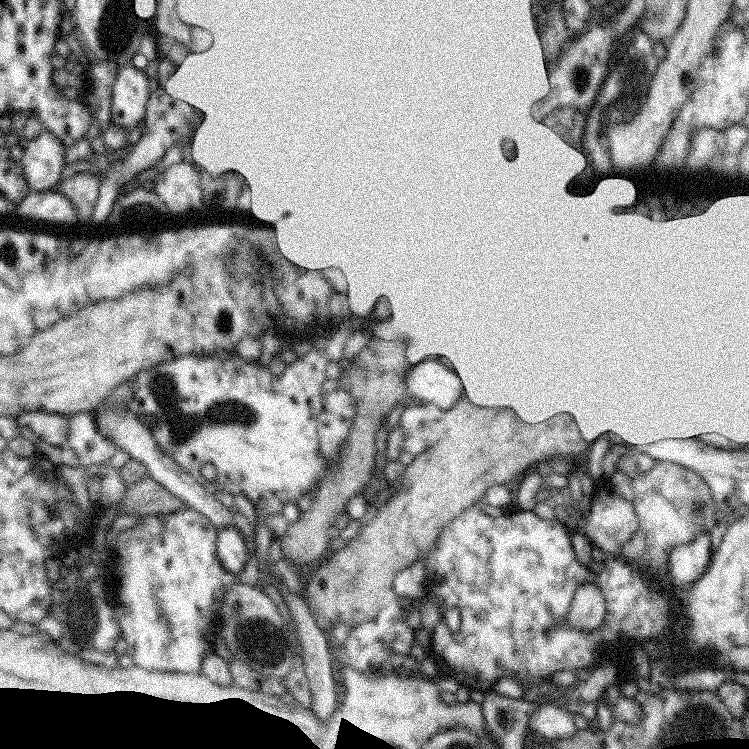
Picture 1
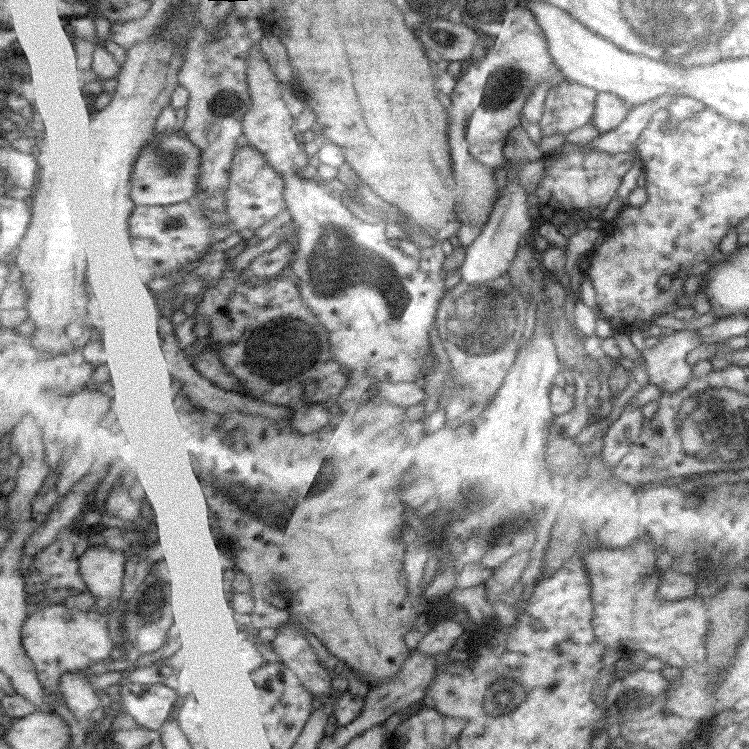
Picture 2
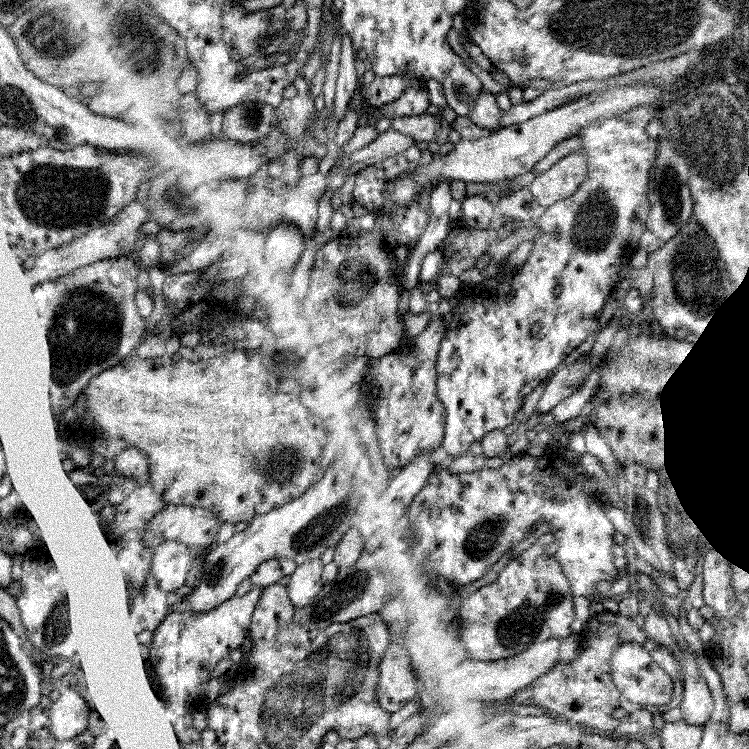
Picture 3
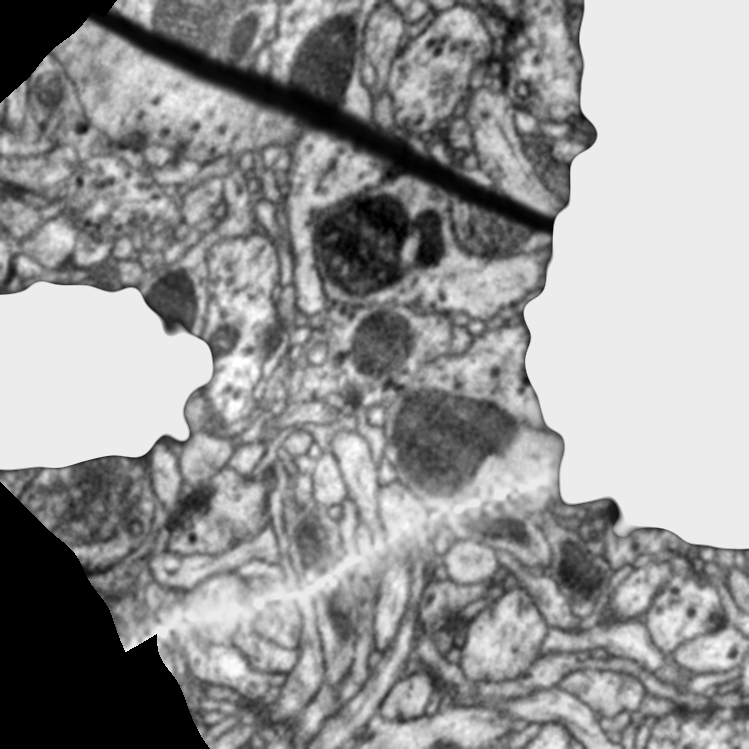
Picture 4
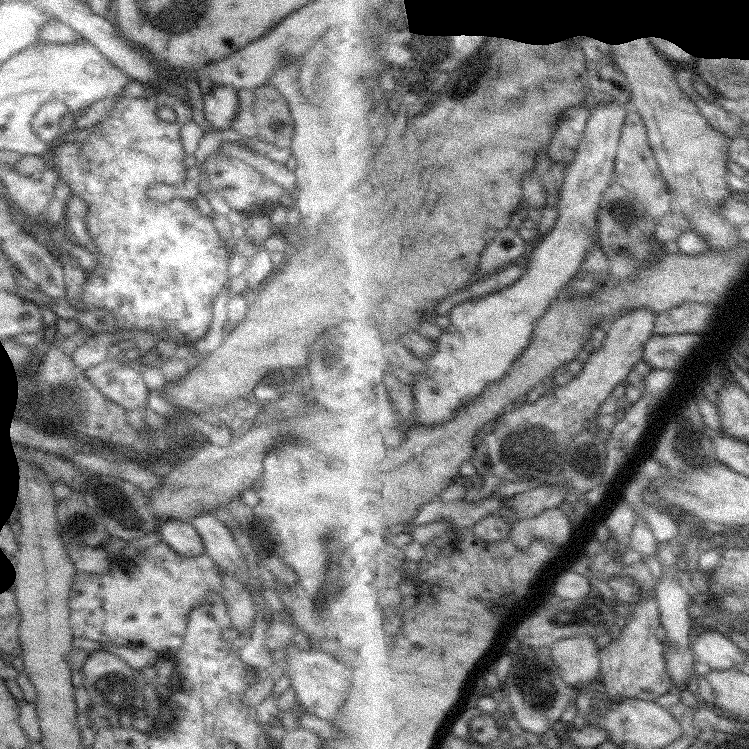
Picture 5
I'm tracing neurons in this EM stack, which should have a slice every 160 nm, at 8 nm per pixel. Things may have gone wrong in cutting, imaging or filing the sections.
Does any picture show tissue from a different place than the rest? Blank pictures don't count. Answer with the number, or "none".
none

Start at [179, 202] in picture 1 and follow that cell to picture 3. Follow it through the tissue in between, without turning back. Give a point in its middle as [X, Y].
[170, 562]

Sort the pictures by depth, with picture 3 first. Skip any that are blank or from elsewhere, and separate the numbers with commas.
3, 4, 2, 5, 1

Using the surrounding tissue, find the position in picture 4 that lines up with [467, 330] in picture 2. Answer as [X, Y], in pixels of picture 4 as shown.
[504, 223]

